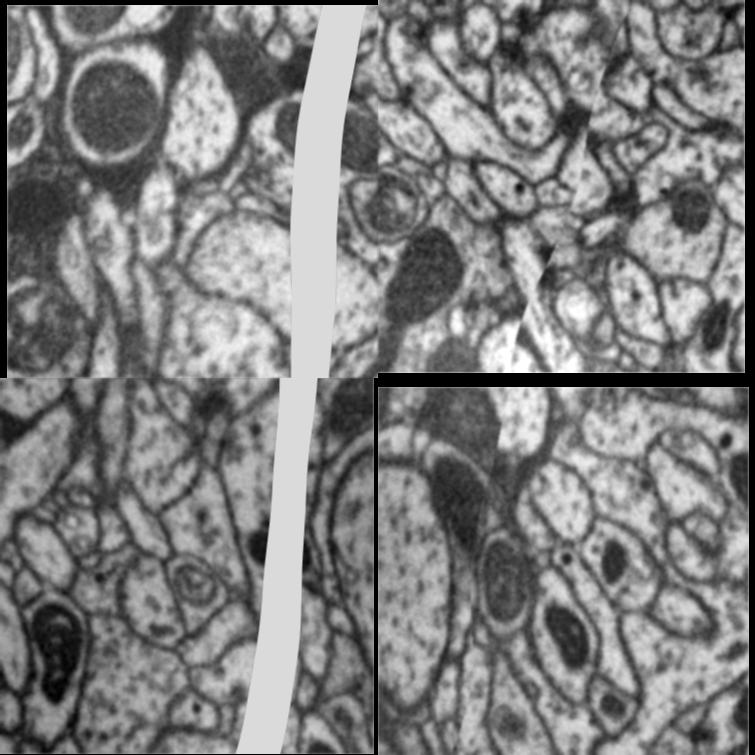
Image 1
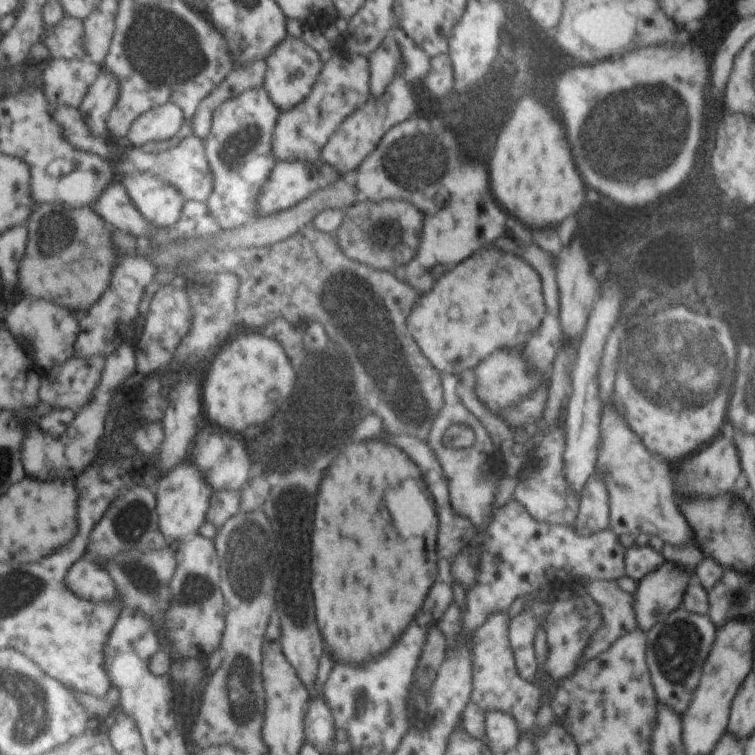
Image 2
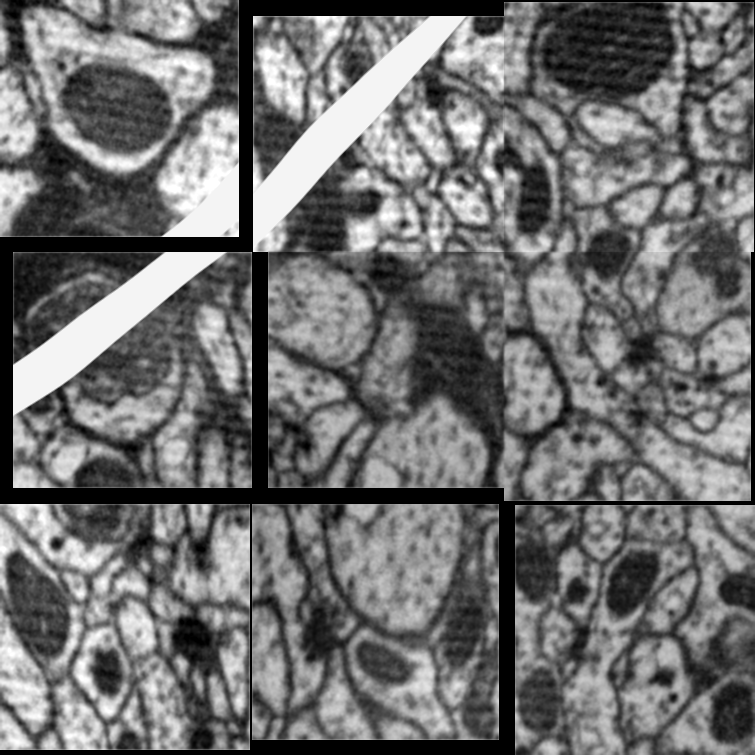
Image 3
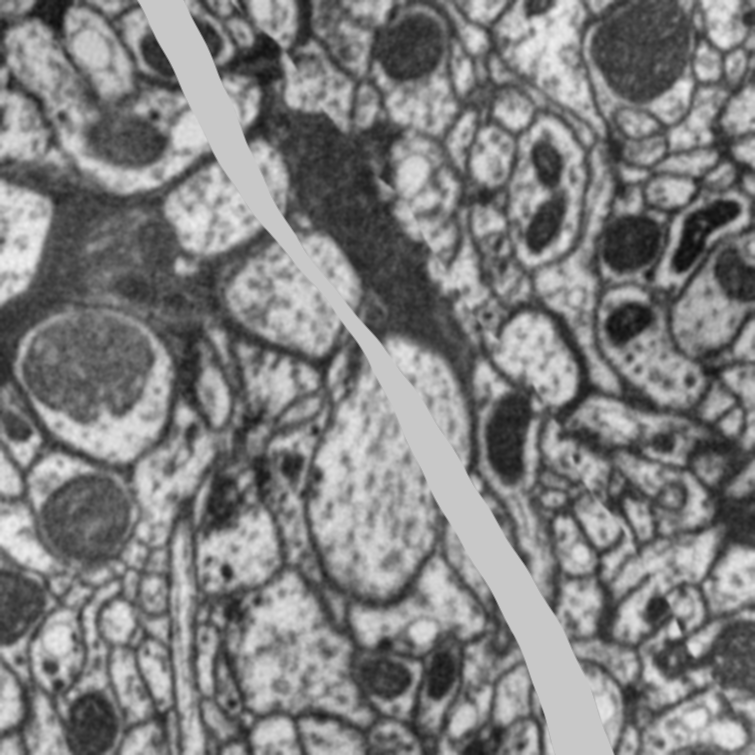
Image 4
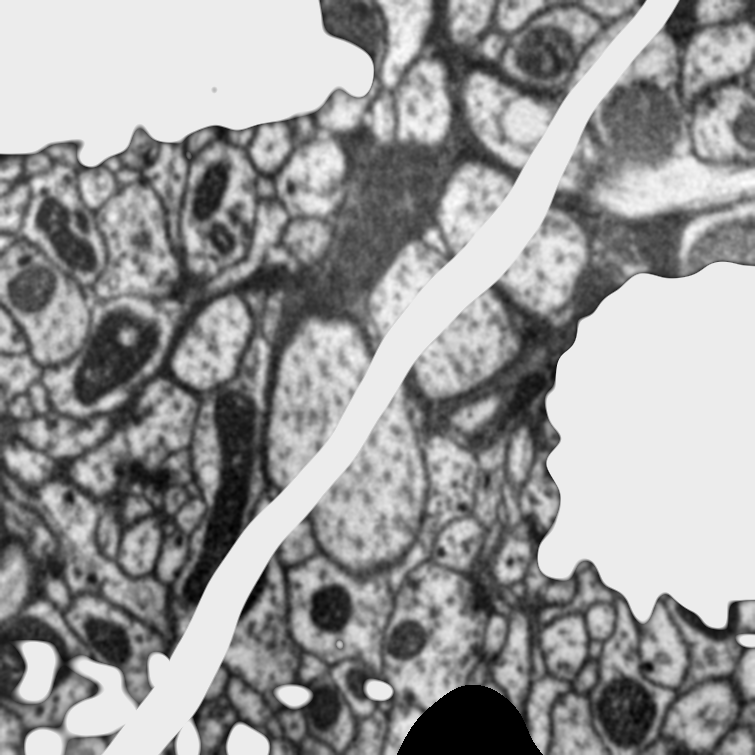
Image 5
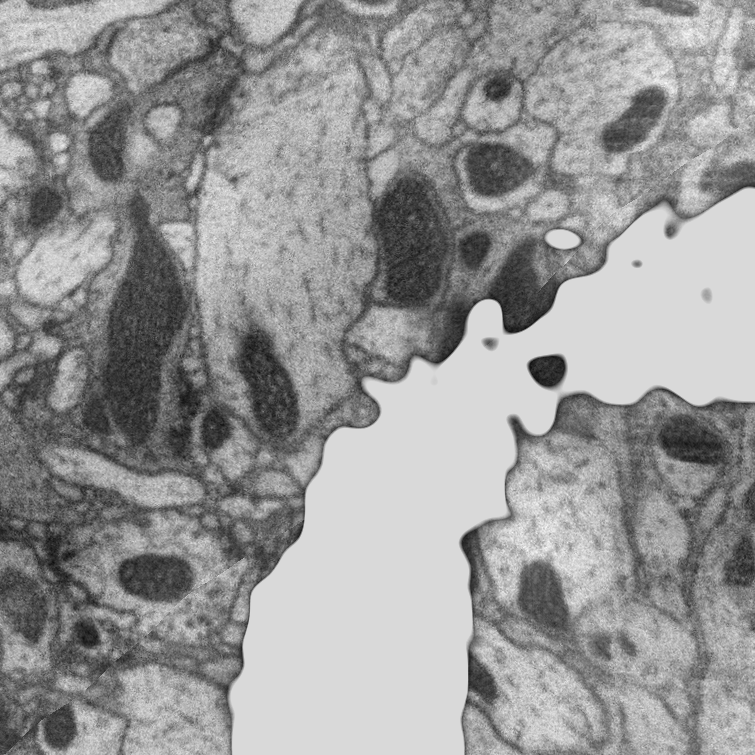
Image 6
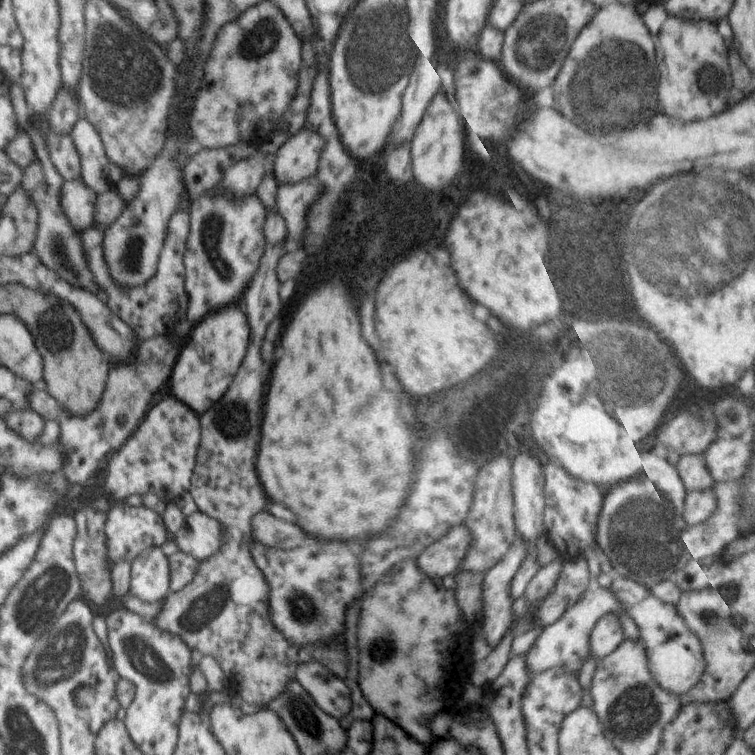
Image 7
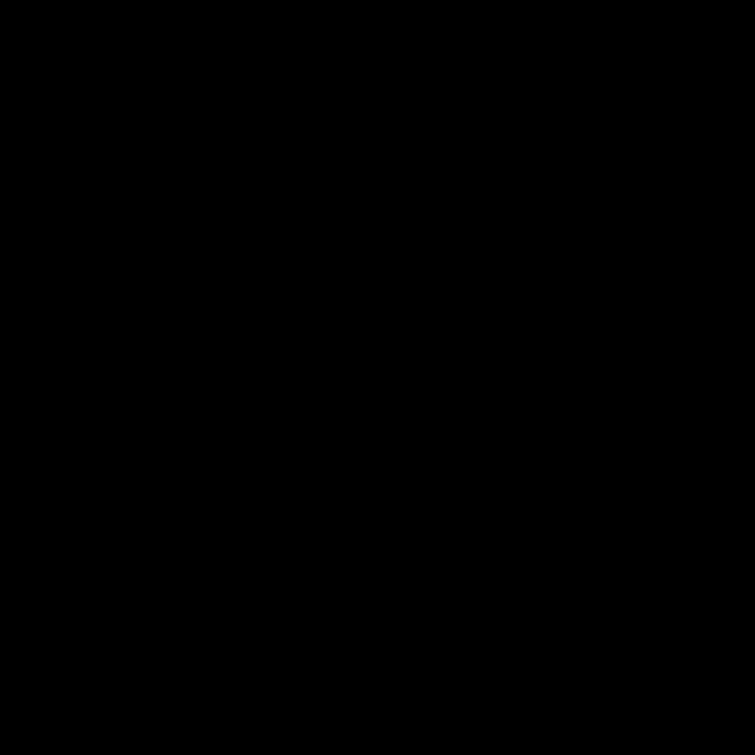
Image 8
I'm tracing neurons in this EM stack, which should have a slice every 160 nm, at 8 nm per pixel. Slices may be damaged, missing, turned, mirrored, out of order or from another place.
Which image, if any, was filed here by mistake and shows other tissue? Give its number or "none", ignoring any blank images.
6

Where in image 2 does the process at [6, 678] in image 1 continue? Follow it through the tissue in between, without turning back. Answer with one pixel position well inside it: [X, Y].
[731, 659]

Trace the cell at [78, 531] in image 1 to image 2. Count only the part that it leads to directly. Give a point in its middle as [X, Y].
[640, 560]

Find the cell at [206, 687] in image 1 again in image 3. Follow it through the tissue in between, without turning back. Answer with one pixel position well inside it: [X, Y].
[267, 676]

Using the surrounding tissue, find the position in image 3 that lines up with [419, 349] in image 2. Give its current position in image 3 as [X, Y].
[366, 348]

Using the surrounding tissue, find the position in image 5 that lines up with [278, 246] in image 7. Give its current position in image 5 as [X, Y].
[262, 222]

